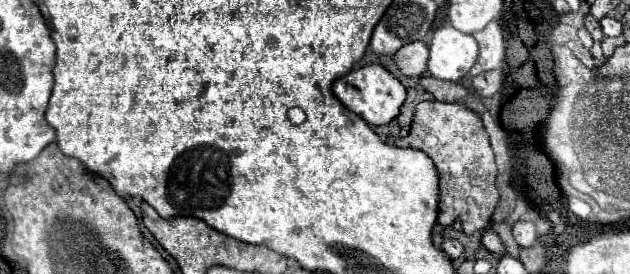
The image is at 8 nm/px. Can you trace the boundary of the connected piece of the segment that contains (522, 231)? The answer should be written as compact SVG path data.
M515 222L513 224L513 236L517 240L519 246L527 248L537 240L537 232L535 232L535 224L533 222Z

